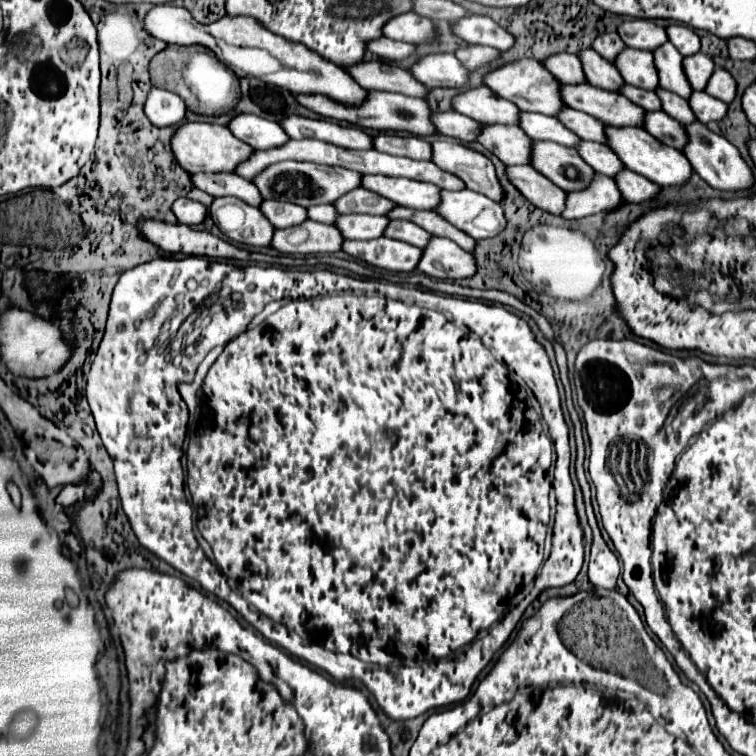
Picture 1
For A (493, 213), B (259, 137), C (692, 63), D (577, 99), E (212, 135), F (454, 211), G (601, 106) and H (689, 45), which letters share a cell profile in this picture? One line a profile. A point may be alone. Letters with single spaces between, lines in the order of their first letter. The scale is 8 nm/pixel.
A F
B
C
D G
E
H

